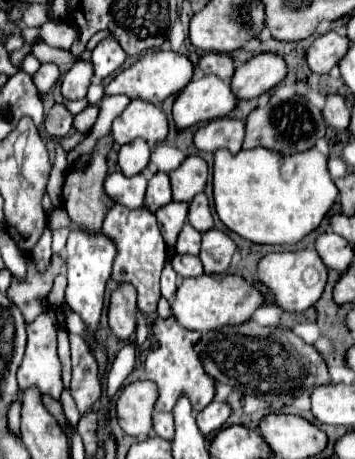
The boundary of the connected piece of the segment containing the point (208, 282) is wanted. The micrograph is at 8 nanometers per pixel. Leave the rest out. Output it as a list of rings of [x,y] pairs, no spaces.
[[[203,274],[197,278],[185,278],[181,282],[173,302],[173,316],[187,330],[197,330],[205,334],[211,330],[219,330],[223,326],[245,324],[247,320],[251,320],[253,312],[263,304],[265,304],[263,292],[251,286],[245,278],[231,274],[211,274],[211,276]]]

